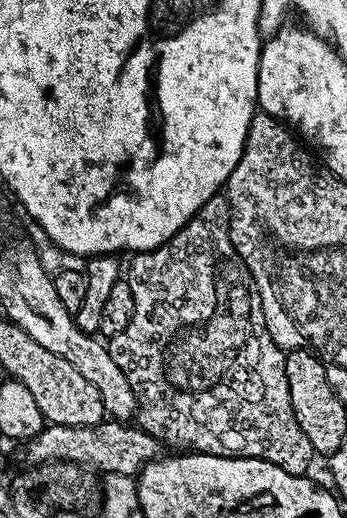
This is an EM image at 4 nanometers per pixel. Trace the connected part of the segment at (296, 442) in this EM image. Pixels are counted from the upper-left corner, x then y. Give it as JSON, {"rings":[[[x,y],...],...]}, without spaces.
{"rings":[[[216,194],[197,210],[197,214],[185,227],[173,238],[166,240],[160,248],[154,248],[151,252],[140,252],[134,257],[131,269],[126,269],[125,279],[127,285],[133,290],[133,318],[125,330],[121,330],[116,336],[110,337],[109,347],[113,362],[121,366],[125,378],[129,380],[129,386],[137,393],[137,424],[150,434],[154,440],[164,445],[172,444],[175,450],[190,450],[195,454],[209,456],[252,456],[258,460],[268,460],[281,470],[285,470],[294,476],[302,476],[308,470],[311,459],[316,455],[309,438],[297,426],[297,418],[293,414],[293,402],[289,398],[289,382],[285,378],[285,362],[287,357],[284,349],[278,348],[267,329],[265,314],[261,306],[261,294],[245,266],[245,262],[239,260],[237,250],[231,241],[231,211],[226,195]]]}

